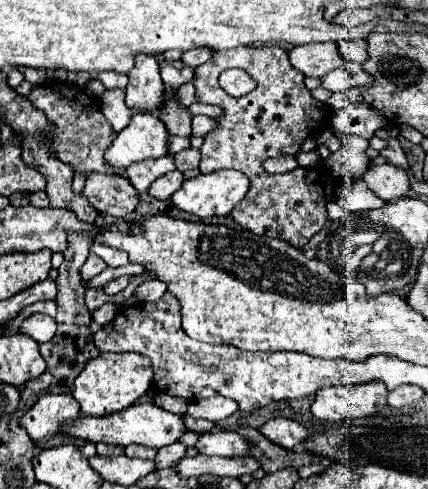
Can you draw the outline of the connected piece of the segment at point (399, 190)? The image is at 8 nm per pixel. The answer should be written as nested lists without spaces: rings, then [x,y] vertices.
[[[385,163],[385,165],[375,165],[371,167],[363,181],[369,185],[369,189],[381,197],[383,201],[395,201],[395,199],[401,199],[409,193],[411,189],[411,181],[409,181],[409,175],[405,169],[397,167],[397,165],[391,165],[391,163]]]

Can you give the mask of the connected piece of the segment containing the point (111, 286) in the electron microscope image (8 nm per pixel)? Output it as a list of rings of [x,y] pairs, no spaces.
[[[119,277],[119,279],[109,281],[109,283],[103,287],[103,291],[105,291],[107,295],[117,295],[117,293],[121,293],[127,285],[129,285],[129,277]]]

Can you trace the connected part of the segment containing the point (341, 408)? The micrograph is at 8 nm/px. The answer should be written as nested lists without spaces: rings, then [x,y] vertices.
[[[371,381],[371,383],[363,383],[363,385],[353,385],[353,387],[323,387],[315,393],[311,413],[323,421],[369,417],[369,415],[373,415],[375,409],[381,409],[387,405],[387,395],[389,395],[389,391],[385,389],[385,385],[381,385],[381,381]]]

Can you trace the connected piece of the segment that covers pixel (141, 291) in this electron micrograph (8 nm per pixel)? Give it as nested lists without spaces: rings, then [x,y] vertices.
[[[147,279],[143,285],[137,287],[135,297],[137,297],[137,301],[145,301],[147,303],[147,301],[157,301],[165,291],[167,291],[167,285],[163,281]]]

